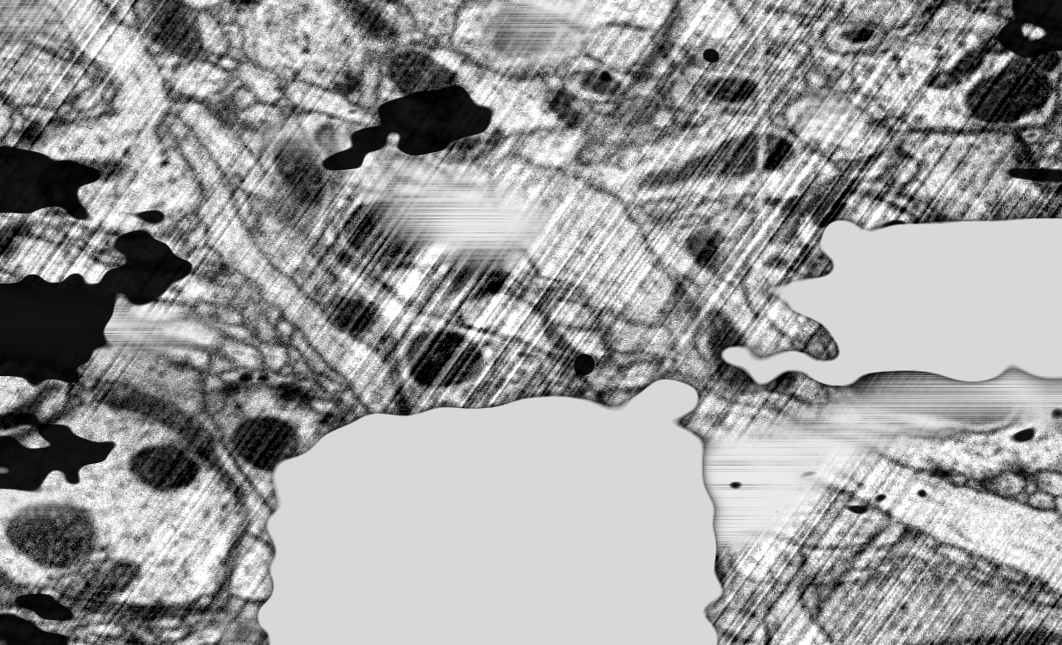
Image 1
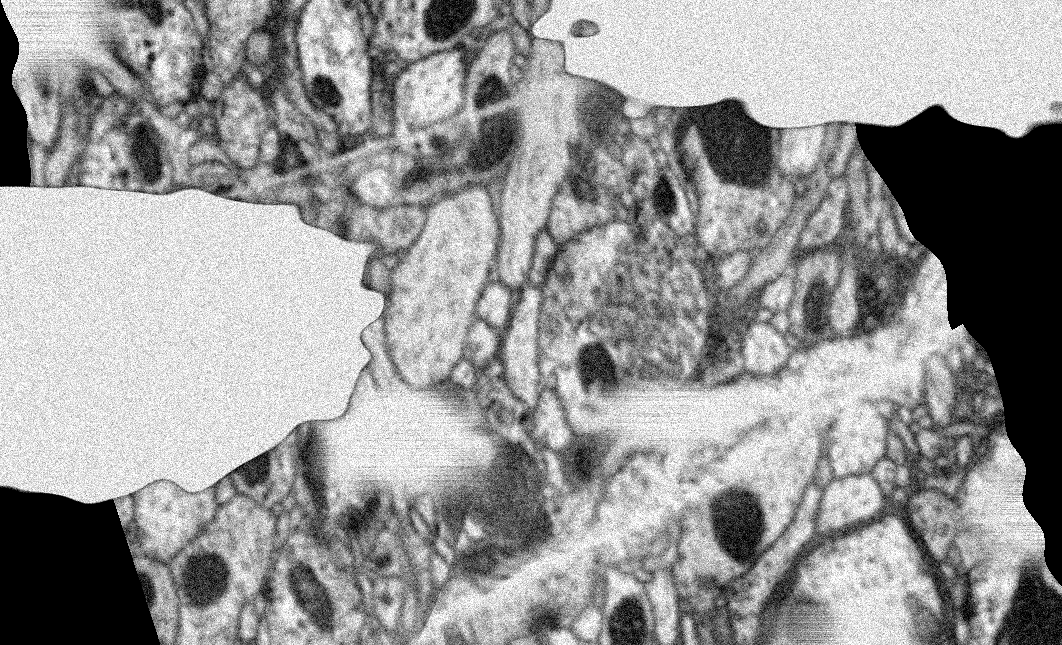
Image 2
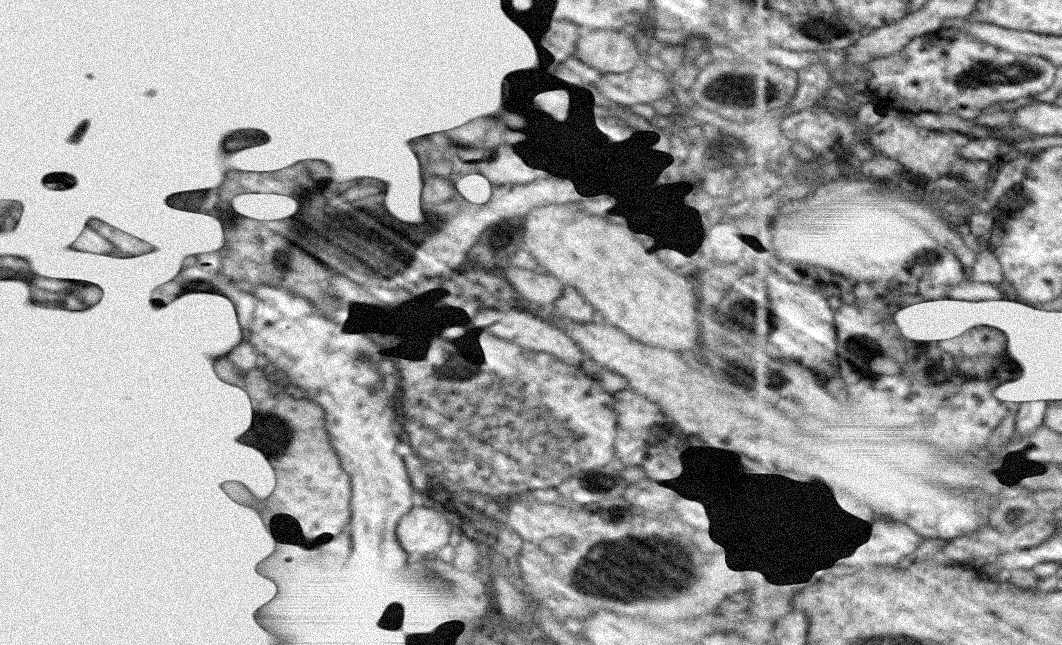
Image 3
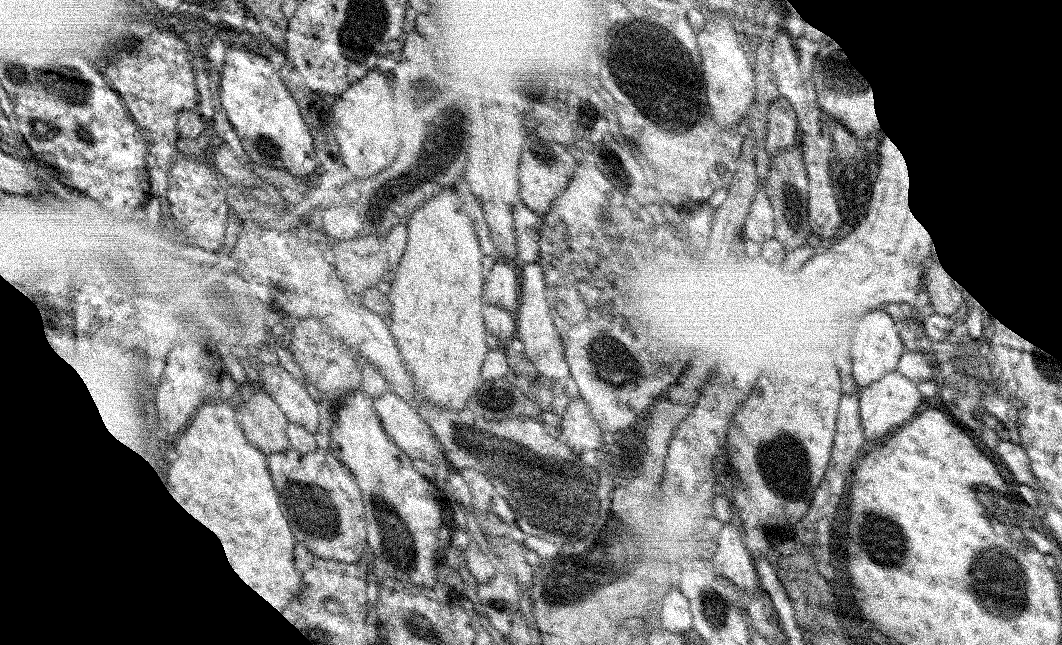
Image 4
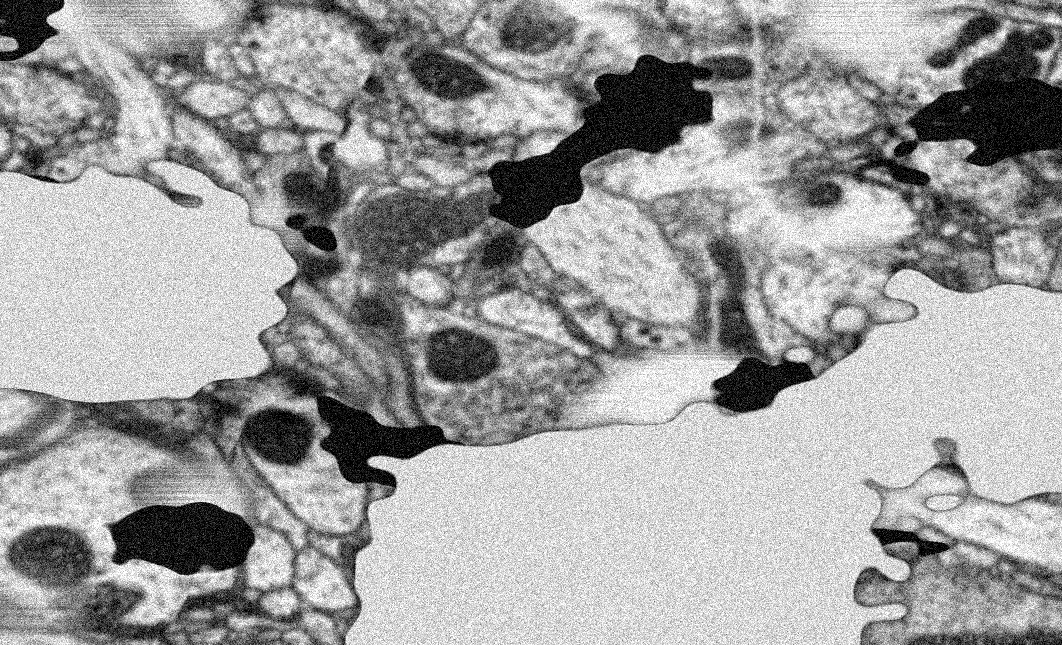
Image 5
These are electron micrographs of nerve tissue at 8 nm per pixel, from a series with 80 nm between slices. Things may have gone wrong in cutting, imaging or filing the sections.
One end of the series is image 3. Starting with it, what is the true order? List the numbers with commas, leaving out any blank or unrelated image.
3, 2, 4, 5, 1

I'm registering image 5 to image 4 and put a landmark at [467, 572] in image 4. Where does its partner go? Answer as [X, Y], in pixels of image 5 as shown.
[386, 117]

